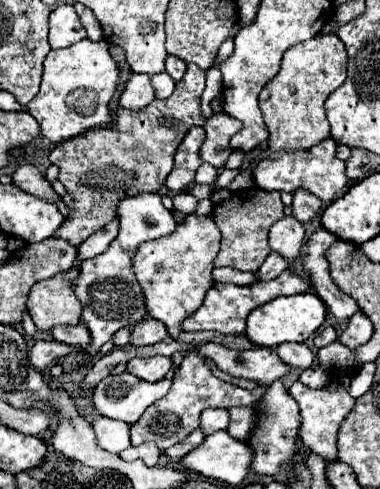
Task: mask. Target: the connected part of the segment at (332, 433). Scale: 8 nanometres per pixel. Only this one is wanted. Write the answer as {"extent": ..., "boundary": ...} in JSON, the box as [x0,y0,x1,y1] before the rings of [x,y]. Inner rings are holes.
{"extent":[288,367,356,461],"boundary":[[[342,367],[342,369],[334,371],[330,385],[324,387],[324,389],[313,390],[300,383],[300,381],[296,381],[288,390],[300,407],[300,417],[302,417],[300,439],[302,439],[302,443],[312,453],[322,455],[324,461],[338,459],[337,440],[340,423],[348,417],[348,413],[354,409],[354,403],[356,403],[356,399],[348,393],[352,377],[354,377],[354,369],[352,367]]]}

